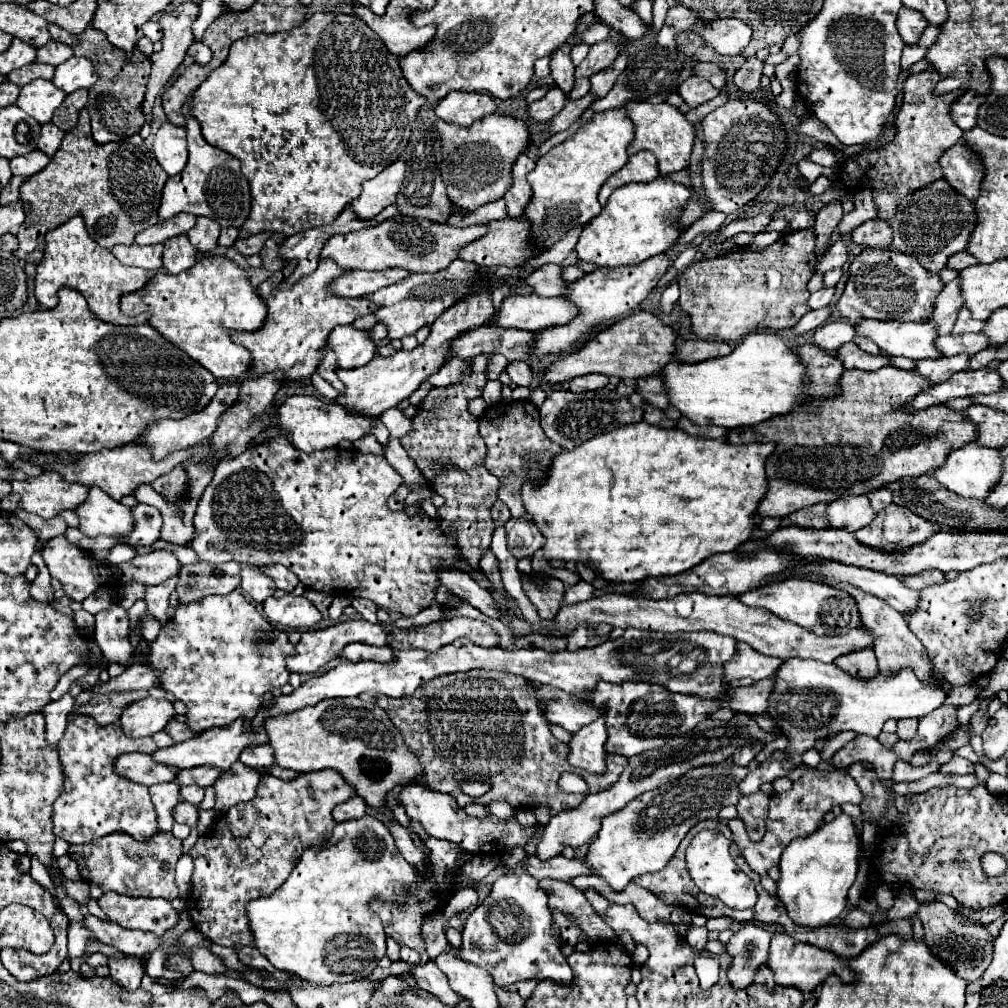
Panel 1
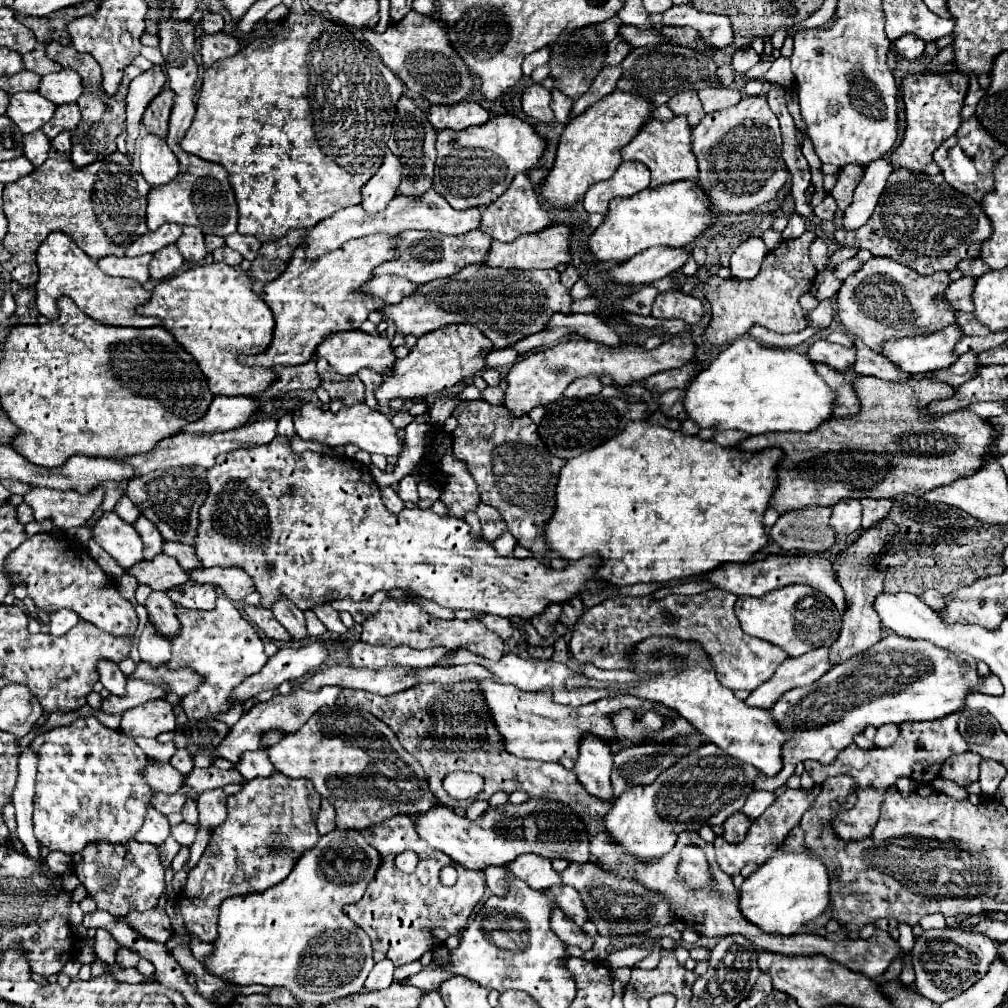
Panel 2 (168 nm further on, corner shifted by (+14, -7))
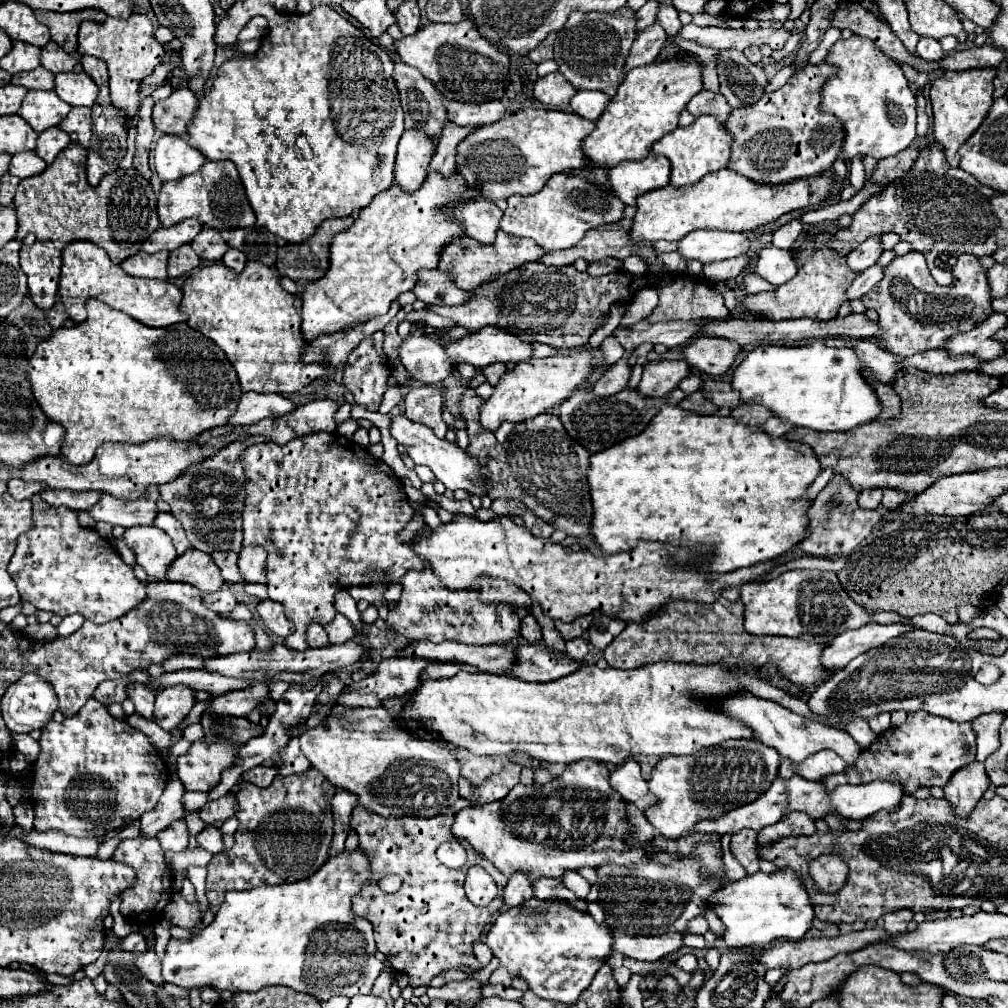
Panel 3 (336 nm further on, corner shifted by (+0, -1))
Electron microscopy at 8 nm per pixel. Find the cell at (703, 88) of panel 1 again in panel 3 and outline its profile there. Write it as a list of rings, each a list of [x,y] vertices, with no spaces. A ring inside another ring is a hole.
[[[701,90],[699,94],[695,94],[689,104],[687,104],[687,110],[693,114],[693,116],[701,116],[701,114],[711,114],[717,118],[717,122],[725,122],[729,112],[731,112],[731,106],[727,104],[725,96],[719,94],[719,92],[709,92],[709,90]]]

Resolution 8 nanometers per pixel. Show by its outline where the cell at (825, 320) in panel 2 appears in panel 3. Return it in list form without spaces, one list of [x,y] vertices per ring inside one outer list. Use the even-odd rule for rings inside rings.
[[[871,266],[871,268],[867,268],[865,272],[861,272],[855,280],[853,280],[853,284],[849,286],[849,290],[847,290],[847,300],[857,300],[857,298],[861,298],[867,290],[871,290],[871,286],[875,286],[879,280],[883,278],[883,268],[881,266]]]

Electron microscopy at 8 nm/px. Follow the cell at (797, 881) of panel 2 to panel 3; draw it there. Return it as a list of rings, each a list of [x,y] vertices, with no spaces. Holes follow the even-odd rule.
[[[789,866],[771,874],[755,872],[737,882],[729,882],[721,890],[711,894],[711,898],[707,898],[707,904],[723,920],[723,938],[729,948],[761,948],[777,938],[799,940],[805,936],[815,916],[811,896],[803,880]]]

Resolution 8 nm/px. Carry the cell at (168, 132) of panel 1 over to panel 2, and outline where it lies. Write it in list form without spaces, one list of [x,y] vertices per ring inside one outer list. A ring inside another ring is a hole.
[[[147,134],[139,140],[141,174],[149,186],[169,184],[179,174],[179,162],[163,138]]]

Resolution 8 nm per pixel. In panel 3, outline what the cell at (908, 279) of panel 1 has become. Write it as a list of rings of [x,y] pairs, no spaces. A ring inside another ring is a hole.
[[[909,252],[897,256],[887,268],[881,282],[877,282],[861,302],[879,314],[879,334],[875,342],[895,356],[911,356],[931,348],[943,348],[943,342],[957,332],[971,330],[991,314],[991,296],[987,290],[985,270],[971,254],[961,254],[953,268],[953,284],[939,286],[927,268],[925,256]]]

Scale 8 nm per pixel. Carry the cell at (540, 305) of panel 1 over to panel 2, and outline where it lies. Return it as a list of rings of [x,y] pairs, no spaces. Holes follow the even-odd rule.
[[[553,314],[549,320],[547,328],[573,328],[579,338],[597,342],[597,344],[607,344],[607,346],[621,346],[625,340],[607,324],[603,324],[595,314]]]

